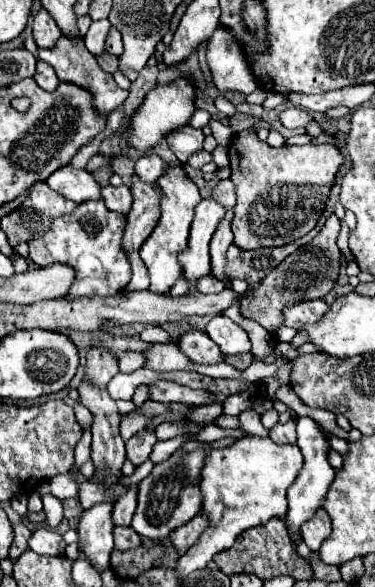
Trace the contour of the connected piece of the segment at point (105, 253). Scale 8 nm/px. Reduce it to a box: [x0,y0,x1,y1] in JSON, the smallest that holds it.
[28,200,132,298]

